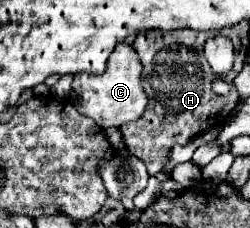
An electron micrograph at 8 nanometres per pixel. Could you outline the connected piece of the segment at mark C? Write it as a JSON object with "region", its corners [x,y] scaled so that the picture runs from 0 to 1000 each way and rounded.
{"region":[[[476,189],[444,232],[412,329],[300,329],[292,425],[276,425],[276,443],[324,504],[364,513],[412,566],[548,531],[588,469],[588,417],[564,382],[564,268],[548,224],[508,189]]]}

